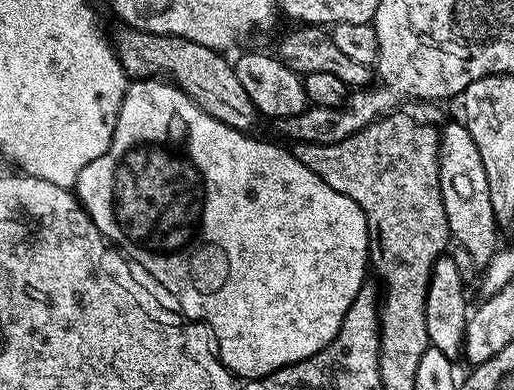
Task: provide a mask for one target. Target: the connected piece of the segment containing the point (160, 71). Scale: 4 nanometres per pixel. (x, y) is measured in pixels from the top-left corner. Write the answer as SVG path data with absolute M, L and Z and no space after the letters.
M123 26L121 30L122 32L118 36L113 36L112 46L118 55L120 65L126 70L126 74L131 80L161 79L172 81L174 86L181 89L193 103L200 105L200 109L204 109L204 113L208 113L208 117L216 117L216 121L220 121L237 131L250 133L255 130L253 127L260 122L258 111L252 105L252 97L248 97L248 92L244 90L242 79L236 77L233 62L229 58L226 60L227 56L223 52L213 51L204 45L196 45L196 41L188 41L184 37L153 35L127 26Z

